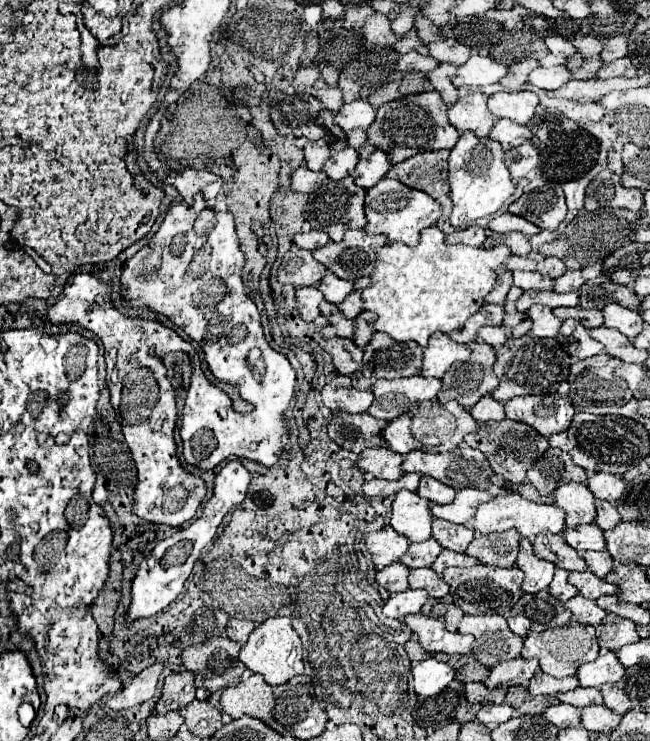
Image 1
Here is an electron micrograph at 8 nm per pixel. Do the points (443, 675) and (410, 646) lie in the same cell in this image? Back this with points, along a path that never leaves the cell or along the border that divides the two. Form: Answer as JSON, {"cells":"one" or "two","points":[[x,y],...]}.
{"cells":"two","points":[[411,663],[424,661],[425,659],[432,657]]}

